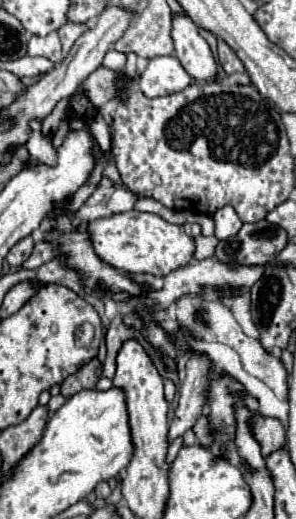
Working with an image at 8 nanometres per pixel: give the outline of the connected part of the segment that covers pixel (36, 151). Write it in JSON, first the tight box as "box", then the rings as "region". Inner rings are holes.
{"box":[24,121,56,167],"region":[[[32,121],[30,123],[30,137],[24,143],[24,147],[28,149],[28,161],[24,163],[24,167],[36,167],[36,165],[56,165],[56,149],[52,145],[52,137],[42,133],[42,123],[40,121]]]}

